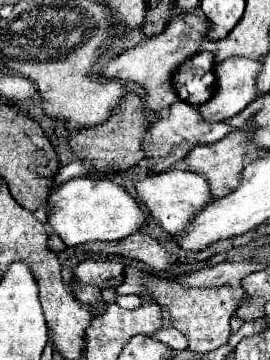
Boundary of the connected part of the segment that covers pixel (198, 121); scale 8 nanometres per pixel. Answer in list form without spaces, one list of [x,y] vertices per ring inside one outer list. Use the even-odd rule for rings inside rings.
[[[175,101],[169,109],[167,117],[161,117],[155,121],[155,127],[151,127],[151,139],[155,139],[155,147],[151,147],[151,151],[147,151],[145,159],[147,159],[147,167],[153,173],[161,173],[169,167],[173,167],[175,163],[183,161],[187,157],[187,153],[195,147],[195,145],[207,145],[213,141],[223,139],[225,135],[229,135],[229,131],[233,131],[233,127],[227,127],[225,123],[209,123],[203,121],[201,115],[185,101]]]

